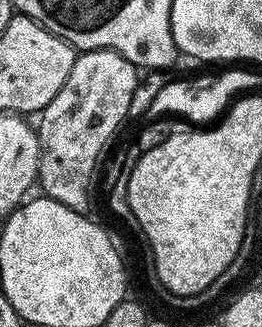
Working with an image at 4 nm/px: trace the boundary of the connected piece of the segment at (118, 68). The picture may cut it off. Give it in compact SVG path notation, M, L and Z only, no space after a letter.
M83 51L80 52L71 69L71 77L55 93L55 97L45 110L40 112L39 134L41 136L41 156L37 170L37 183L47 198L54 199L68 209L88 212L89 186L93 183L93 170L97 167L97 158L101 150L109 143L109 138L121 127L121 122L129 115L129 106L133 103L133 94L137 91L139 68L127 57L117 51Z

